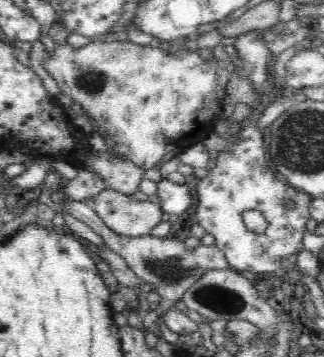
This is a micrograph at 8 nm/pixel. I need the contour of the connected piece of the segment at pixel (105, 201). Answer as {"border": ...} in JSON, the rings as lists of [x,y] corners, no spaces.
{"border":[[[106,187],[92,199],[95,203],[93,209],[103,223],[113,233],[128,238],[151,235],[165,213],[159,203],[126,198],[125,194],[111,187]]]}

